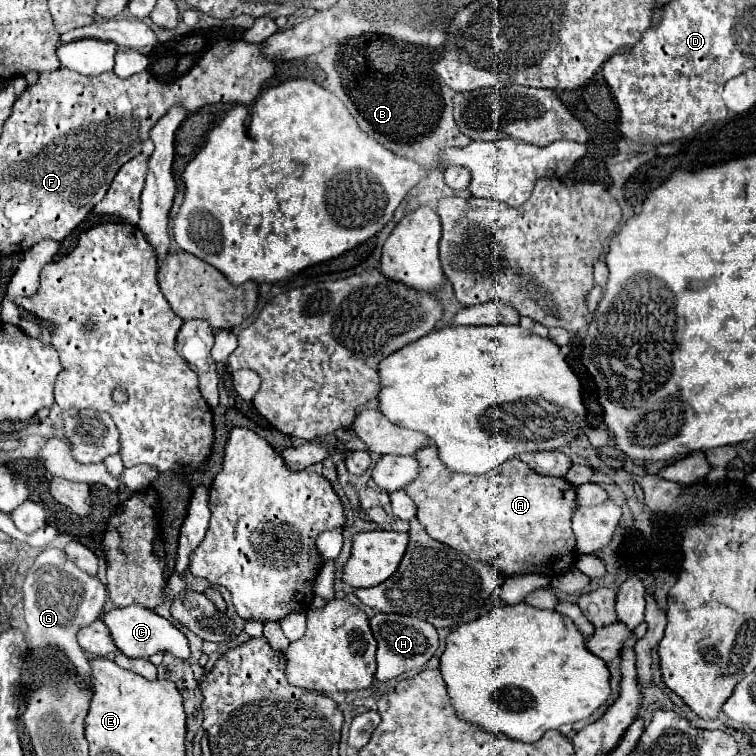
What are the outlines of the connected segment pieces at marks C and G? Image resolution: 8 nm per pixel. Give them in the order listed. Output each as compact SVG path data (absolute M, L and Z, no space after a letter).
M126 606L126 608L114 608L112 612L102 616L104 624L112 632L112 640L116 642L118 650L130 658L148 658L158 652L168 652L180 660L188 660L190 646L188 638L182 630L178 630L170 620L158 616L154 610L148 610L144 606Z
M46 548L34 560L34 566L28 570L28 576L22 584L24 596L24 614L26 614L26 644L28 648L60 648L70 662L78 668L82 676L90 676L90 662L84 650L78 644L78 632L90 626L102 612L106 602L106 588L96 576L88 576L76 568L64 550Z

